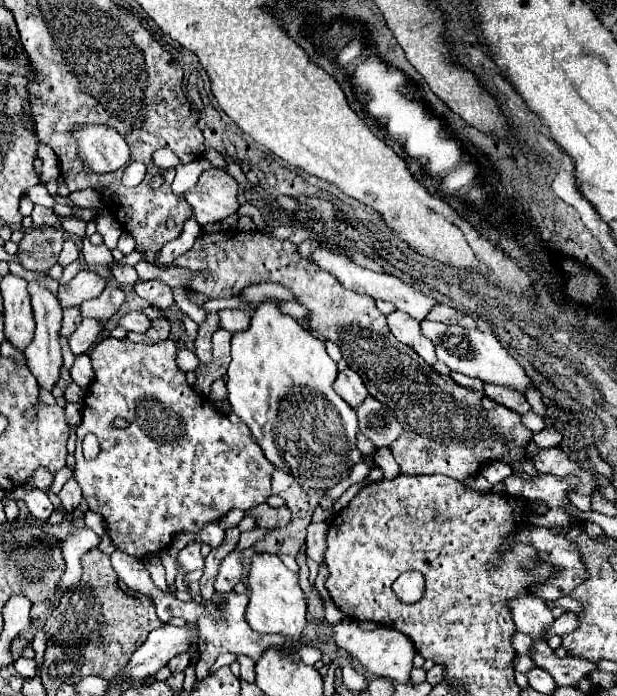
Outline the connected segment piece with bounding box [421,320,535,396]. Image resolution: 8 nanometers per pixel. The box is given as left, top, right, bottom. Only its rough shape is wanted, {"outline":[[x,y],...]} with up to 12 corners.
{"outline":[[421,322],[441,362],[525,396],[535,388],[493,332]]}

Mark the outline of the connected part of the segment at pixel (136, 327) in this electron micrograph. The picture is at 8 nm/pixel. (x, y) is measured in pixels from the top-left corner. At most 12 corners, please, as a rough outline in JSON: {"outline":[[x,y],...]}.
{"outline":[[129,312],[119,324],[131,332],[147,332],[151,320],[143,312]]}

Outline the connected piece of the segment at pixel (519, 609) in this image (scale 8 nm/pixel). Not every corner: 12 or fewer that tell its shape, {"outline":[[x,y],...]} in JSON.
{"outline":[[529,594],[511,600],[519,632],[541,640],[553,624],[545,600]]}

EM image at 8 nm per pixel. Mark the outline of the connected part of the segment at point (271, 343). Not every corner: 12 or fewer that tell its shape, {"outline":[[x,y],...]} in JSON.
{"outline":[[263,302],[233,334],[231,412],[301,488],[363,462],[337,364]]}

